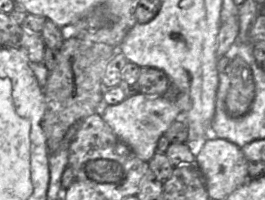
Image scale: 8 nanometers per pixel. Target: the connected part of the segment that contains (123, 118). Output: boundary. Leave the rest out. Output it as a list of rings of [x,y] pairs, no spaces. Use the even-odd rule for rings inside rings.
[[[140,92],[126,97],[116,105],[103,105],[97,112],[101,114],[116,136],[147,163],[157,152],[159,138],[182,114],[176,102],[169,101],[163,96],[148,96]]]

